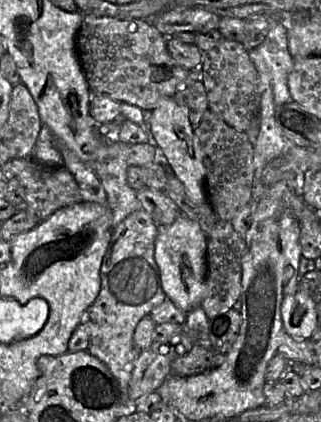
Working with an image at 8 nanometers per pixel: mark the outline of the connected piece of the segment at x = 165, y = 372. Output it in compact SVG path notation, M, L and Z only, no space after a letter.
M183 326L183 334L180 337L178 344L152 343L148 349L141 351L135 361L131 380L129 382L128 399L132 402L135 402L141 396L156 391L172 374L171 369L174 360L189 352L195 344L196 342L193 342L193 340L191 338L188 338L188 336L184 333Z

